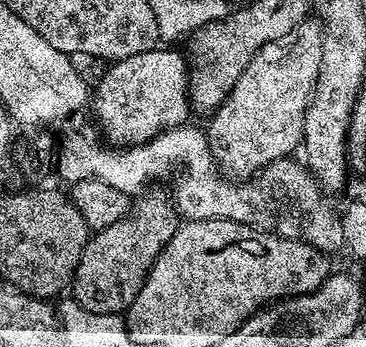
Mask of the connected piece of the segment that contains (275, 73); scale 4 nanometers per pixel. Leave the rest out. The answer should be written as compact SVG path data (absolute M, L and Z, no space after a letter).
M308 20L297 24L293 32L285 32L281 40L265 44L249 60L249 68L241 72L241 80L233 84L229 96L219 109L210 115L211 127L206 127L207 143L219 173L232 180L254 178L260 170L273 164L278 158L294 155L300 149L305 124L305 108L317 84L317 72L321 72L321 44L323 27L318 21Z

